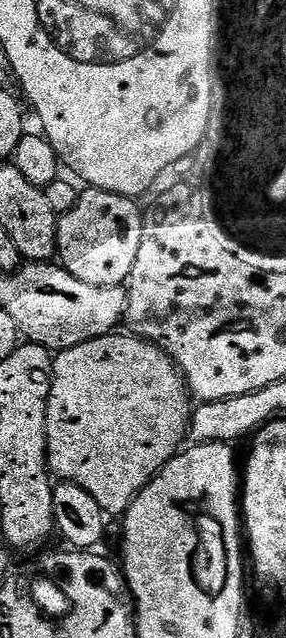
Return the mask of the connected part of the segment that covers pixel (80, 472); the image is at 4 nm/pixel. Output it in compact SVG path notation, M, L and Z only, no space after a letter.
M111 332L61 351L54 358L54 376L50 379L50 399L46 413L46 465L49 473L55 479L74 482L80 488L84 488L84 492L88 492L92 500L96 500L96 504L100 504L100 508L107 515L125 515L126 510L134 503L134 498L141 490L174 459L175 454L183 449L190 428L191 402L182 372L175 366L169 354L161 346L147 342L146 339L129 332Z

